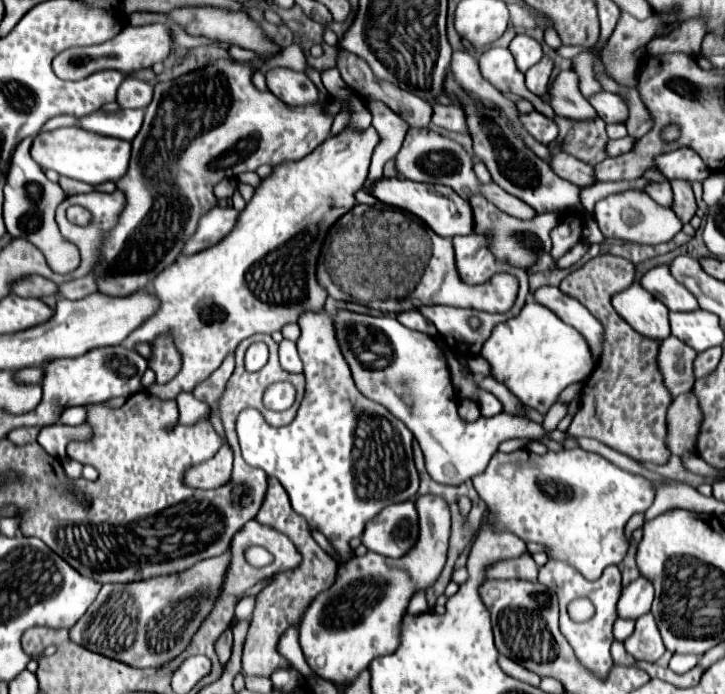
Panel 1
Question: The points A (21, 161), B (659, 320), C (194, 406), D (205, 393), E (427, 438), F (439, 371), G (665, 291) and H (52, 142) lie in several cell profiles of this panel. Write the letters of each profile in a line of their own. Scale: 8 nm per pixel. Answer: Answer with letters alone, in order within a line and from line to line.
A
B
C
D
E F
G
H

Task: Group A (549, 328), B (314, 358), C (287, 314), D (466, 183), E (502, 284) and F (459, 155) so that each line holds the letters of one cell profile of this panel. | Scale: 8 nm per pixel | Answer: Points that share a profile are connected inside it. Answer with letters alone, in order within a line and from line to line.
A
B
C
D F
E

